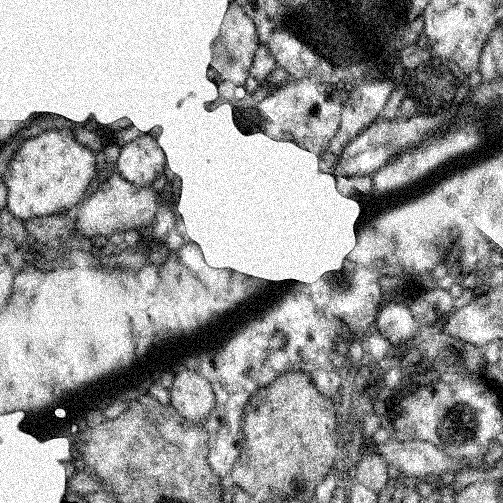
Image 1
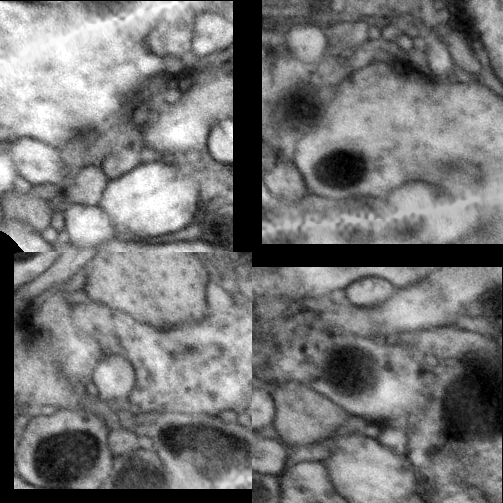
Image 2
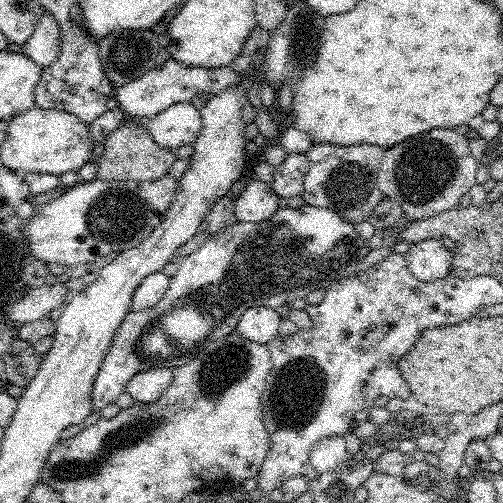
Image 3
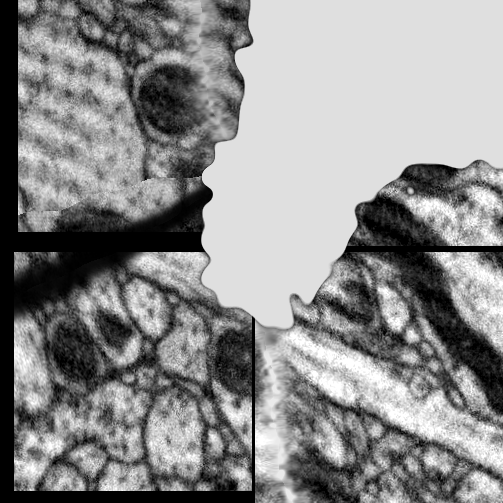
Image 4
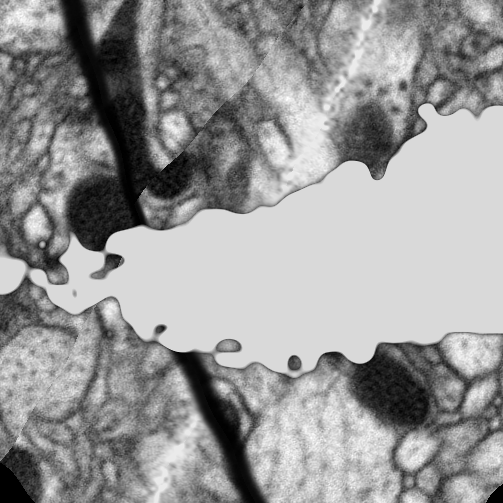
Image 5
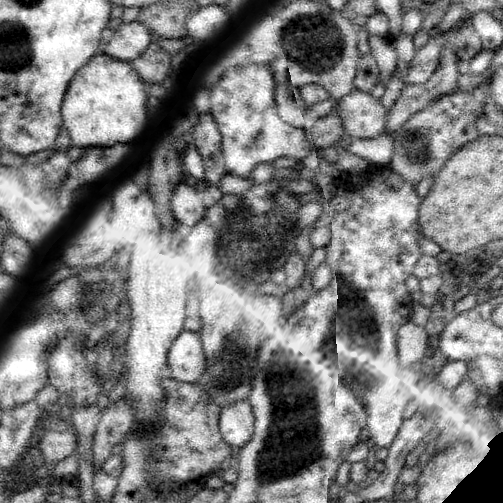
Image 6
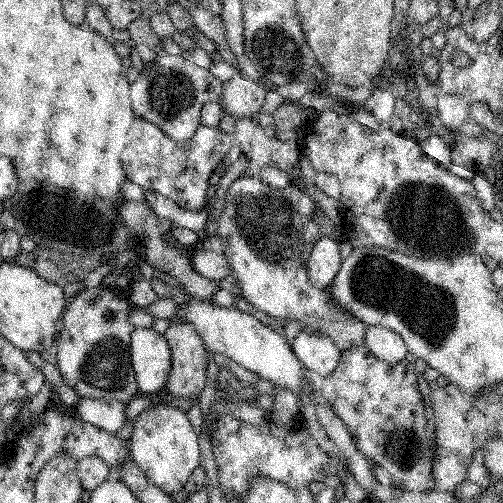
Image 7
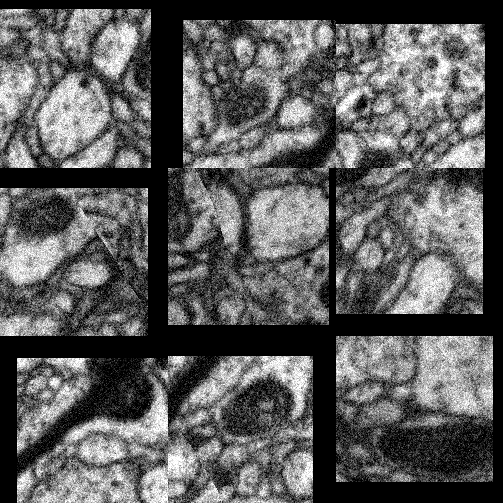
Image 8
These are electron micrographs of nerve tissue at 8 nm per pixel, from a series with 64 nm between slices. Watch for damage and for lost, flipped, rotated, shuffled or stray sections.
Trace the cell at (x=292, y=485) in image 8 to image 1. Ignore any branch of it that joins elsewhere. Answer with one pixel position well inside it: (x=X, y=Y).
(x=191, y=396)

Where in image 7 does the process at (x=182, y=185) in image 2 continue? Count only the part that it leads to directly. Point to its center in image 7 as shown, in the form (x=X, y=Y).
(x=23, y=308)

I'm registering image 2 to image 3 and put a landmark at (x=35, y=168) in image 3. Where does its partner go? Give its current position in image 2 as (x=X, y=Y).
(x=388, y=458)

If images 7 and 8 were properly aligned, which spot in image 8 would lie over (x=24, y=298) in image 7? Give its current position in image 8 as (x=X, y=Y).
(x=286, y=211)

